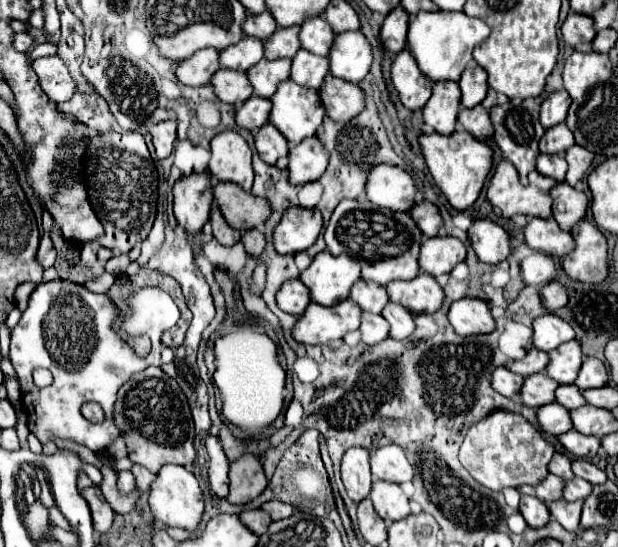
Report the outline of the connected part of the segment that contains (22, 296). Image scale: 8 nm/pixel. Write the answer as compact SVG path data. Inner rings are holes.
M22 283L22 285L16 289L16 305L18 305L20 311L26 309L26 305L28 305L28 297L30 297L30 293L32 293L34 289L36 289L34 283Z

